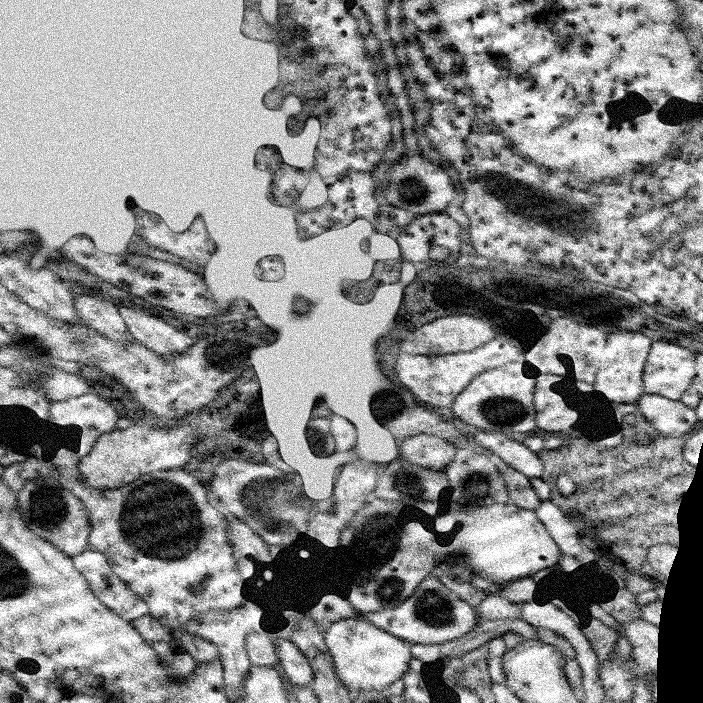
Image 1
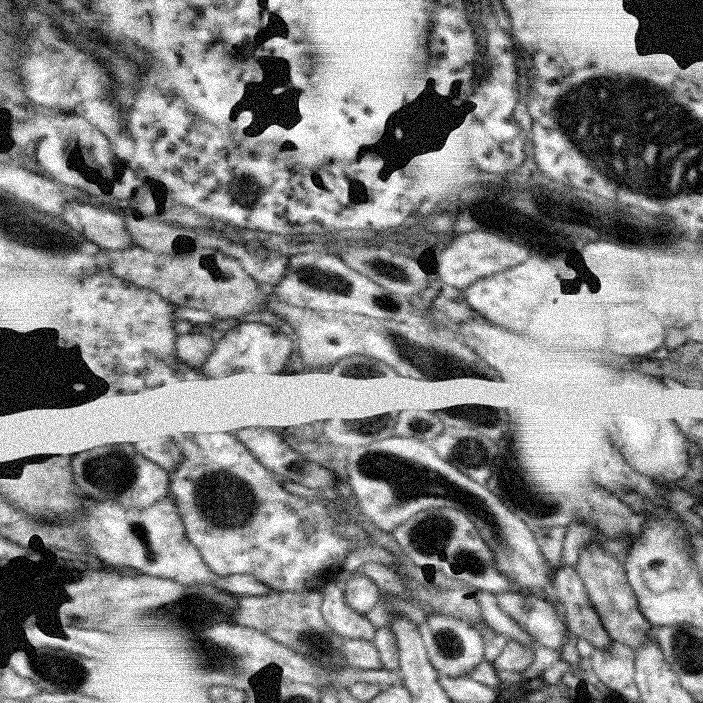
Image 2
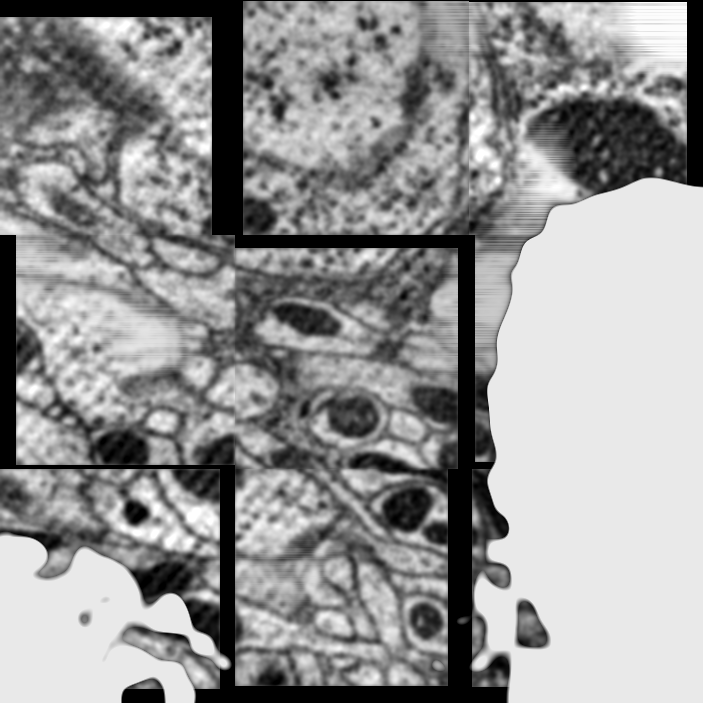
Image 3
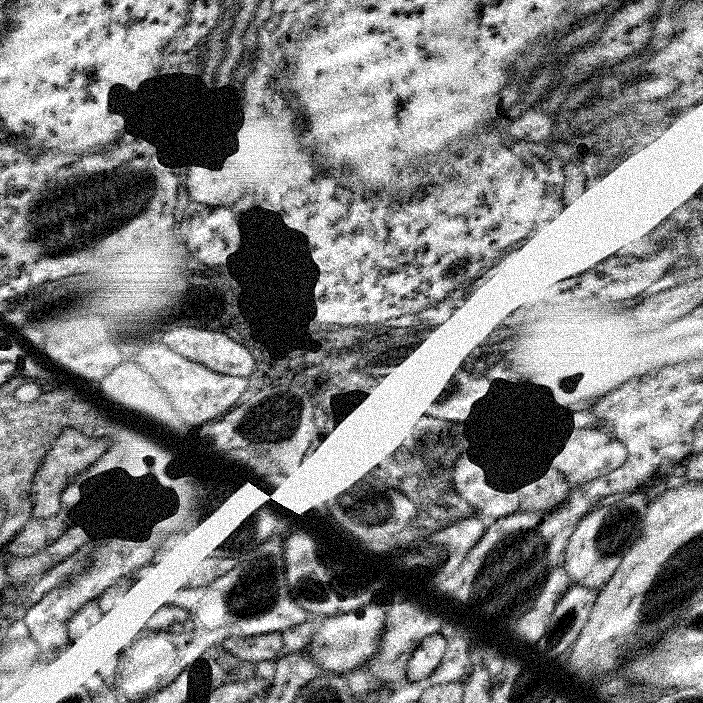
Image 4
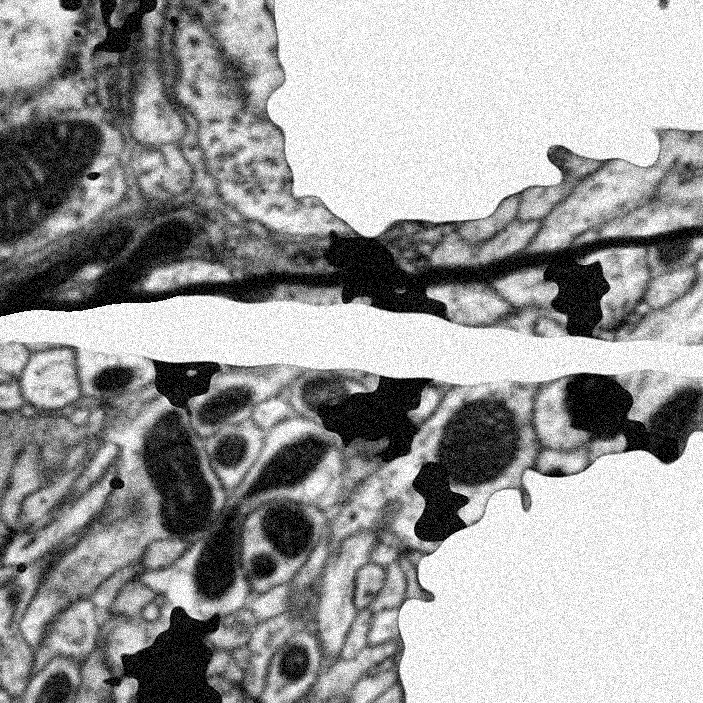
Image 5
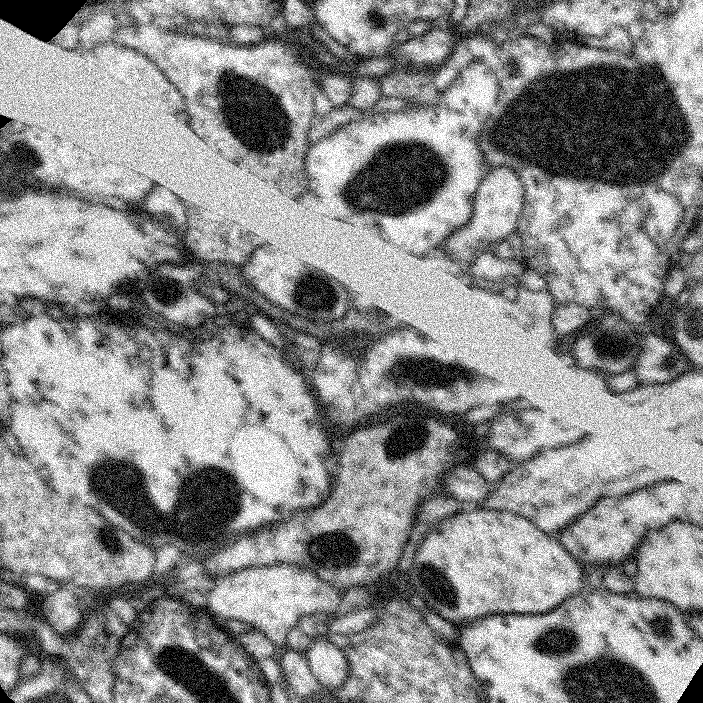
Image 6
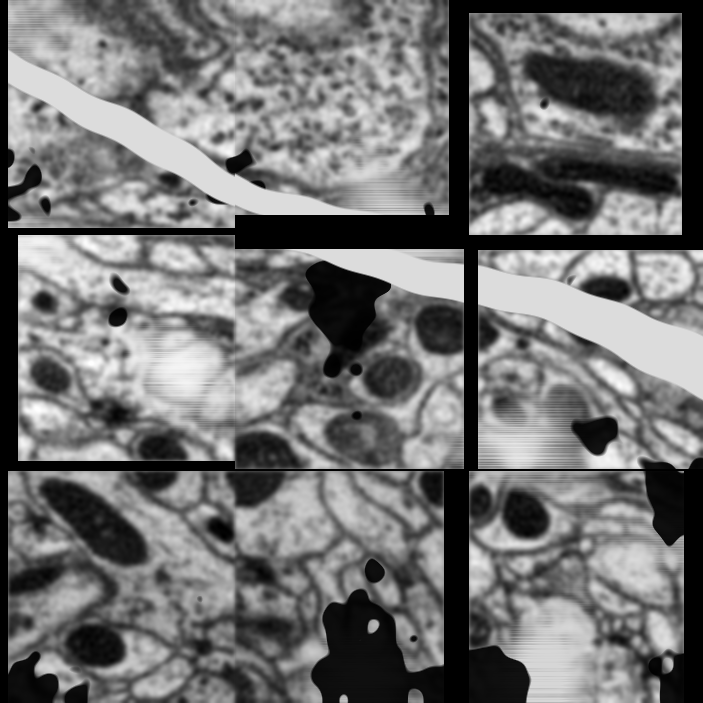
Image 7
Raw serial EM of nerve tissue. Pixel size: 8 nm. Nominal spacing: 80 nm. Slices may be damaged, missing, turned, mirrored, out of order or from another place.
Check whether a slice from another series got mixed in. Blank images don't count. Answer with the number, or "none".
6

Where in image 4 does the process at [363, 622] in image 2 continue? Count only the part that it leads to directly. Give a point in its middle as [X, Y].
[454, 660]

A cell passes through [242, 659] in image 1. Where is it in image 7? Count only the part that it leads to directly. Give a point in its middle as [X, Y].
[326, 570]

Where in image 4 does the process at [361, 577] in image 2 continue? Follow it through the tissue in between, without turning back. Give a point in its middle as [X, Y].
[421, 664]

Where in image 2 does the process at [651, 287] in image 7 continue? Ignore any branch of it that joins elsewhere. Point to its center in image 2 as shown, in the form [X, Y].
[635, 332]

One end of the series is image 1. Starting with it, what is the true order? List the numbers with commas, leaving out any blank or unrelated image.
1, 7, 4, 5, 3, 2

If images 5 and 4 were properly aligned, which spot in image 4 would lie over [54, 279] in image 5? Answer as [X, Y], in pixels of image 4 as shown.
[82, 300]

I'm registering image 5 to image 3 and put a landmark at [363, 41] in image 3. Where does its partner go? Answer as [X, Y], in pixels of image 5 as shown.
[264, 26]

